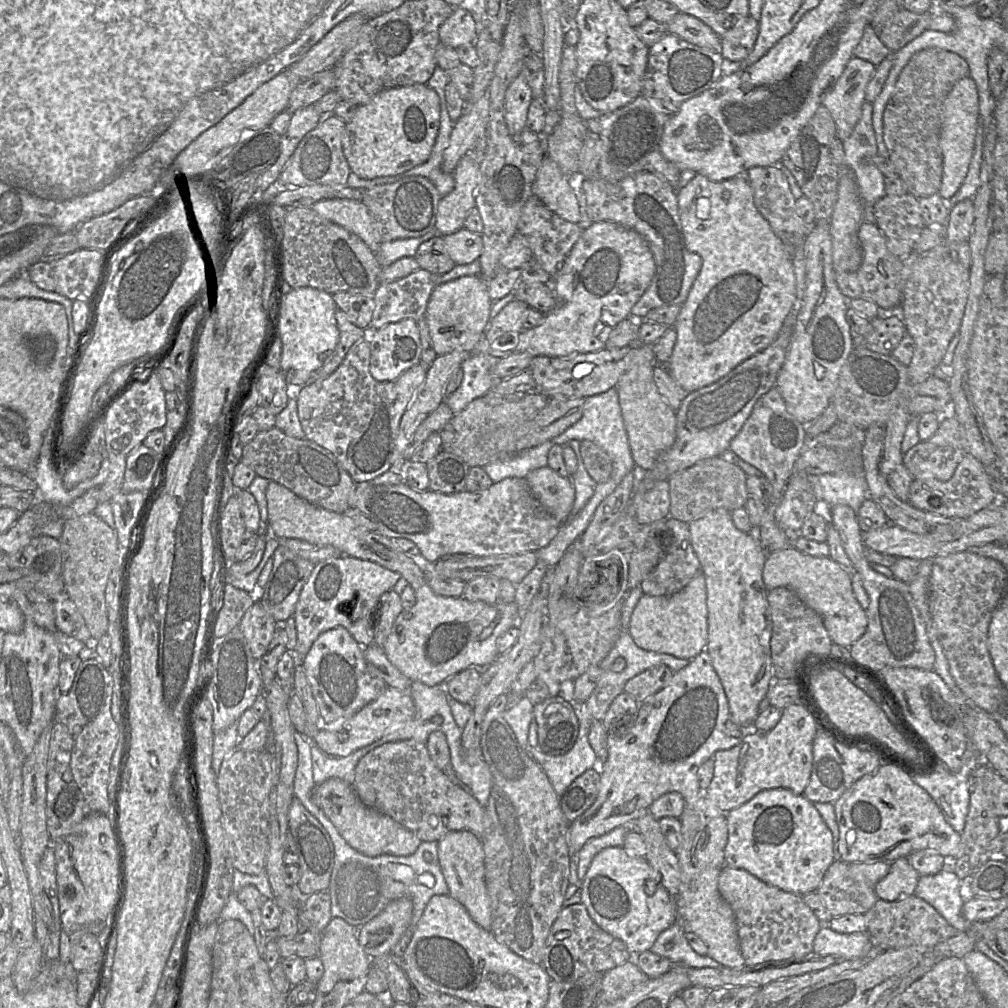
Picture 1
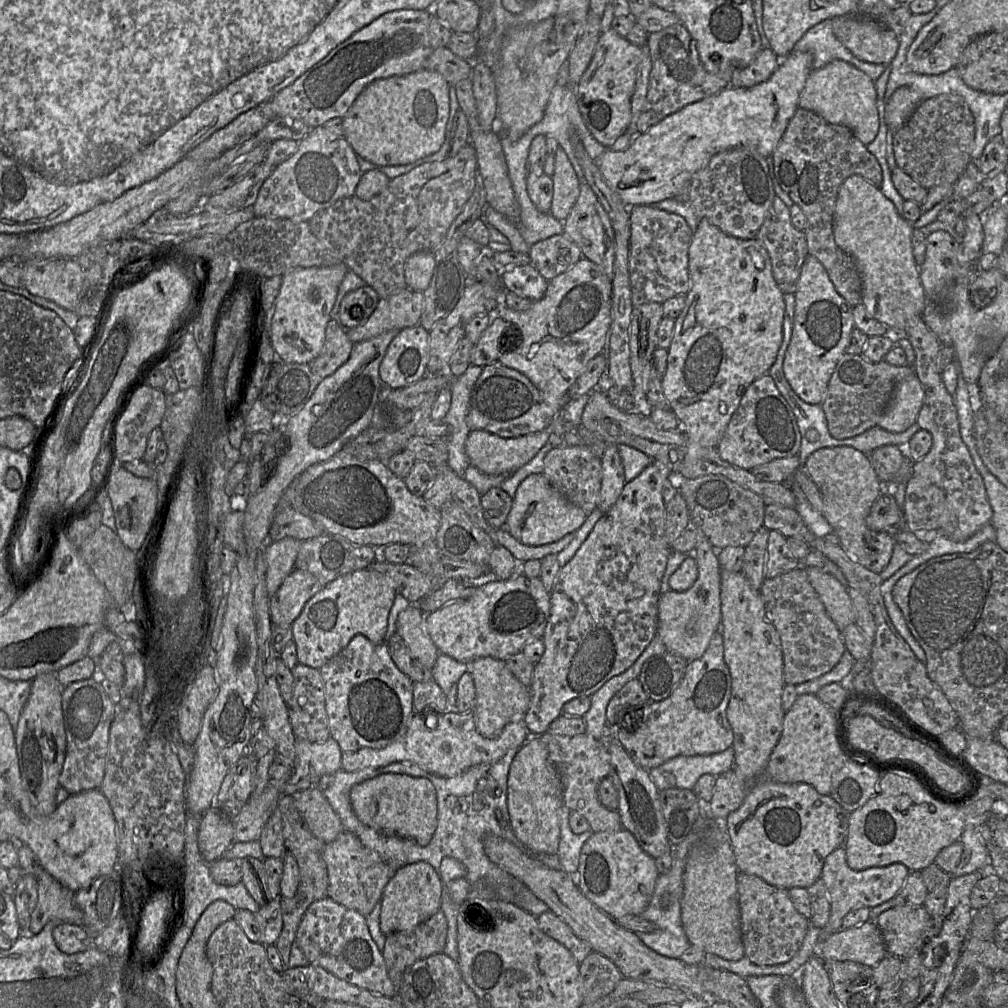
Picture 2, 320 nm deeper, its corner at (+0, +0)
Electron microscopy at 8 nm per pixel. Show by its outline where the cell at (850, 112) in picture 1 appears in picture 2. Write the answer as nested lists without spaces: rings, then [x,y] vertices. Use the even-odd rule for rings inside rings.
[[[833,60],[819,69],[813,69],[800,93],[798,105],[812,111],[832,124],[848,127],[864,144],[871,143],[879,130],[875,82],[853,65]]]

